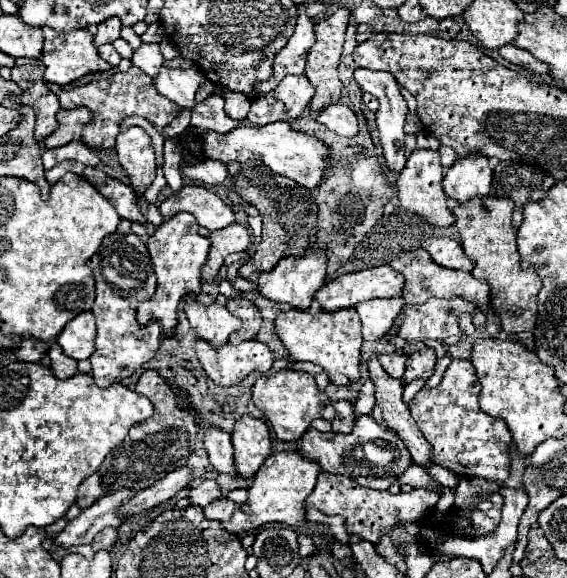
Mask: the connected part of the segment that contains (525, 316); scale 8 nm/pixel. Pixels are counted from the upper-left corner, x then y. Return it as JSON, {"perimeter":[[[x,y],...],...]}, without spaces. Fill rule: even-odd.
{"perimeter":[[[473,198],[465,206],[453,210],[455,226],[461,234],[461,246],[465,254],[473,260],[475,278],[481,278],[491,288],[491,306],[497,310],[501,328],[509,334],[531,332],[535,328],[537,316],[537,294],[541,290],[541,278],[533,270],[523,270],[519,264],[519,252],[515,246],[515,230],[511,224],[511,214],[515,204],[509,198]]]}

